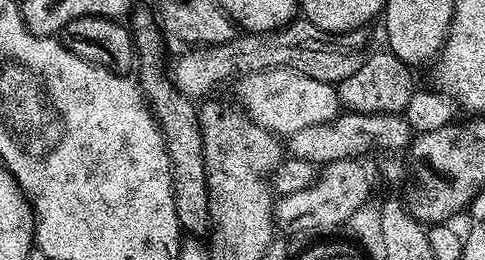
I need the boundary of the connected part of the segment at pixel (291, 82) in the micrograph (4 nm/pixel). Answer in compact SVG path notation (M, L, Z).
M287 67L251 71L247 79L237 80L237 102L252 122L273 131L275 136L288 137L296 133L296 129L308 129L308 125L329 123L331 119L338 118L340 104L333 82L316 81L316 77L308 77L303 71Z

